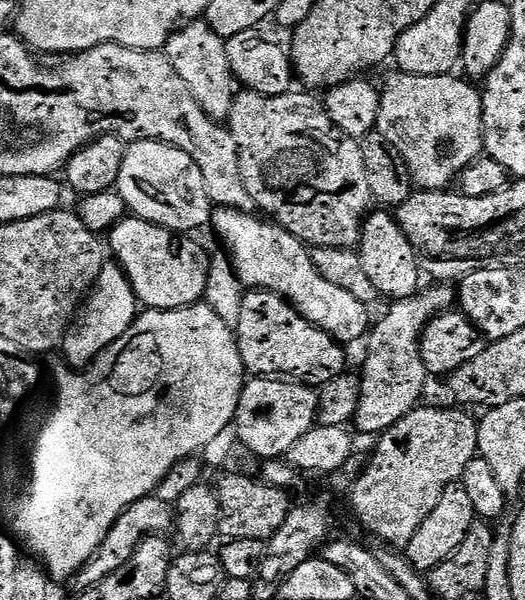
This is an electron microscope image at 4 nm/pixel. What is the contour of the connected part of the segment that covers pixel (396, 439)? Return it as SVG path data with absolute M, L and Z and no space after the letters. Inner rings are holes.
M420 405L411 411L405 417L401 417L401 421L397 421L387 431L382 432L378 436L377 442L379 444L375 447L375 452L371 455L371 460L366 460L365 466L359 479L355 482L355 486L349 492L351 498L351 507L355 510L355 515L359 518L359 523L372 535L375 539L380 539L380 544L386 545L391 549L405 549L409 545L409 541L413 541L413 536L417 534L417 529L421 529L425 517L429 517L429 513L433 513L433 509L437 505L437 501L441 501L441 493L445 493L445 489L451 483L458 483L463 478L465 468L468 467L469 461L473 461L479 455L479 424L476 416L471 416L472 413L467 409L460 409L458 406L450 405L451 407L426 407Z

